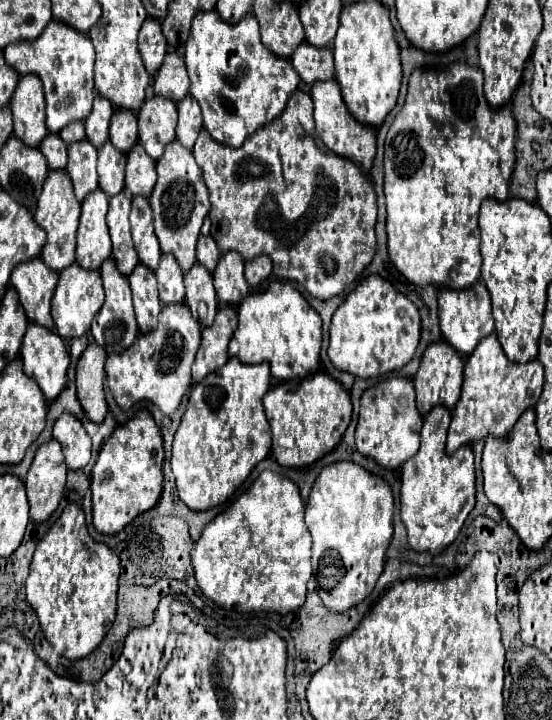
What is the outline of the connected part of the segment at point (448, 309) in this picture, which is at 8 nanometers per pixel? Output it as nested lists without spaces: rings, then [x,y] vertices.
[[[482,281],[474,283],[468,289],[450,289],[442,287],[438,293],[438,317],[444,341],[450,343],[460,355],[470,355],[478,341],[494,331],[494,317],[490,307],[490,295]]]

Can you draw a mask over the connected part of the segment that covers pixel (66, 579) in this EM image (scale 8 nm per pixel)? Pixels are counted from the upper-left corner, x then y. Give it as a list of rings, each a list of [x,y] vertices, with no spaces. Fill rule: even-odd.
[[[66,505],[58,521],[38,541],[26,579],[28,603],[40,619],[44,637],[58,655],[76,661],[100,645],[116,617],[118,577],[120,557],[88,535],[80,505]]]

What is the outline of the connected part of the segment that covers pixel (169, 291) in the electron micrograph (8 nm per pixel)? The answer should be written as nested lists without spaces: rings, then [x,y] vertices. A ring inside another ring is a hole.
[[[170,253],[162,255],[160,265],[156,269],[158,277],[158,291],[160,291],[160,301],[164,305],[170,303],[184,303],[184,281],[182,281],[182,269]]]

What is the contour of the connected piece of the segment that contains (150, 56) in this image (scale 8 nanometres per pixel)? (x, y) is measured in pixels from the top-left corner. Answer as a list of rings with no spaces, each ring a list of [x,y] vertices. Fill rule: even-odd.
[[[148,17],[142,23],[140,35],[138,35],[138,51],[142,55],[142,61],[148,73],[154,75],[166,53],[166,37],[162,33],[162,25],[158,19]]]

